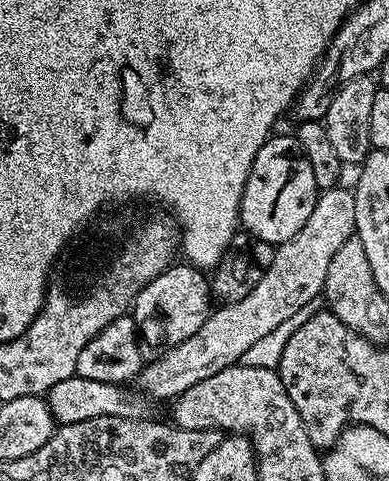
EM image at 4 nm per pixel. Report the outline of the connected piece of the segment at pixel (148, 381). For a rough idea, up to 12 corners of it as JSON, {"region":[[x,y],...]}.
{"region":[[324,190],[243,299],[214,308],[136,388],[168,402],[238,364],[322,296],[356,232],[352,192]]}

